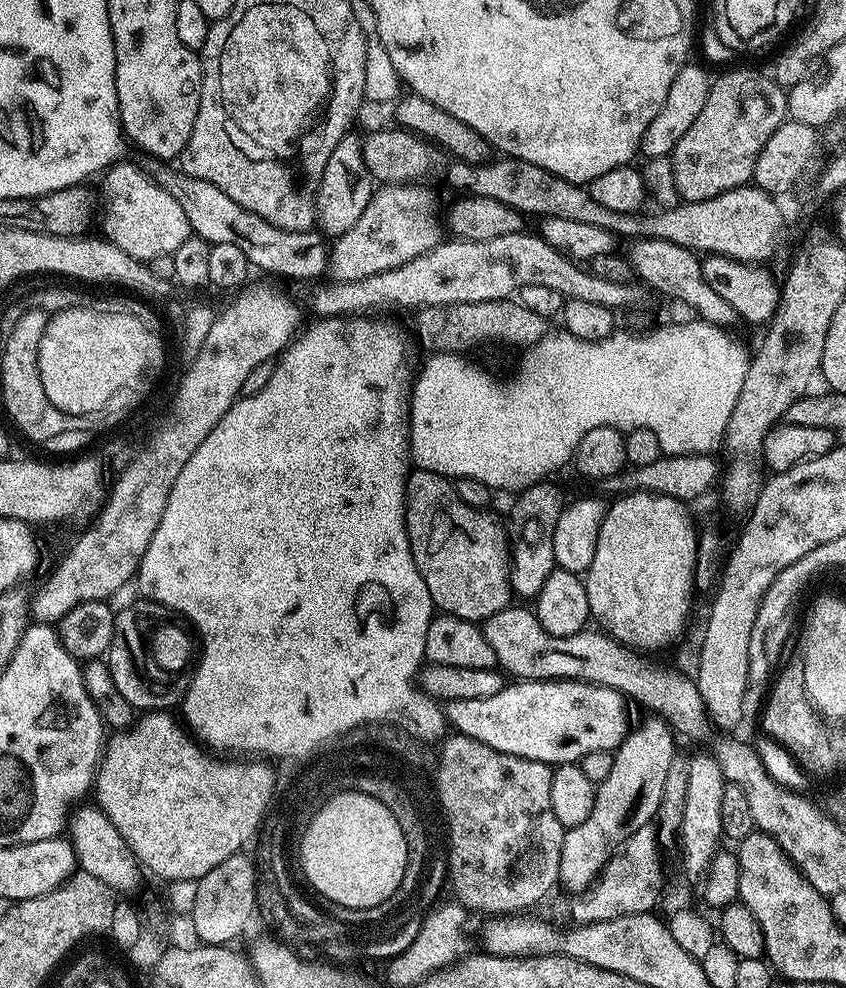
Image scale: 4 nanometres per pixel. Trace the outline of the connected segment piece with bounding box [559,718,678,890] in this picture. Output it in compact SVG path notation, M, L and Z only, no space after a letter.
M648 718L641 728L633 727L614 752L610 774L596 786L594 810L582 826L567 829L562 842L561 885L588 890L596 883L611 856L642 826L652 824L662 802L662 785L678 748L672 745L673 729L659 718Z

